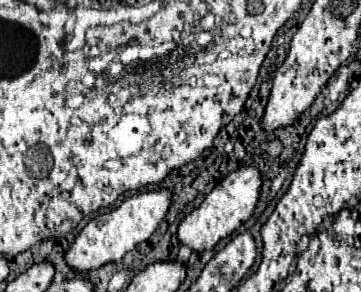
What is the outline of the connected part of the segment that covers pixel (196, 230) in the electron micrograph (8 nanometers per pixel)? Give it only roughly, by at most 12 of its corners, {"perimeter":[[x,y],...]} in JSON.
{"perimeter":[[252,165],[230,173],[180,221],[178,241],[214,249],[252,215]]}

